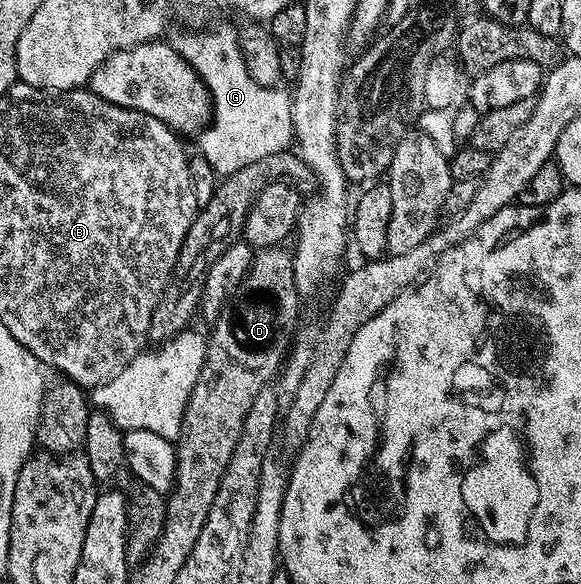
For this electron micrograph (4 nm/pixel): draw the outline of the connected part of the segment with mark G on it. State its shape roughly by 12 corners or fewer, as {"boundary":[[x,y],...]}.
{"boundary":[[227,26],[179,34],[211,94],[197,135],[226,176],[293,142],[292,95],[253,80]]}

